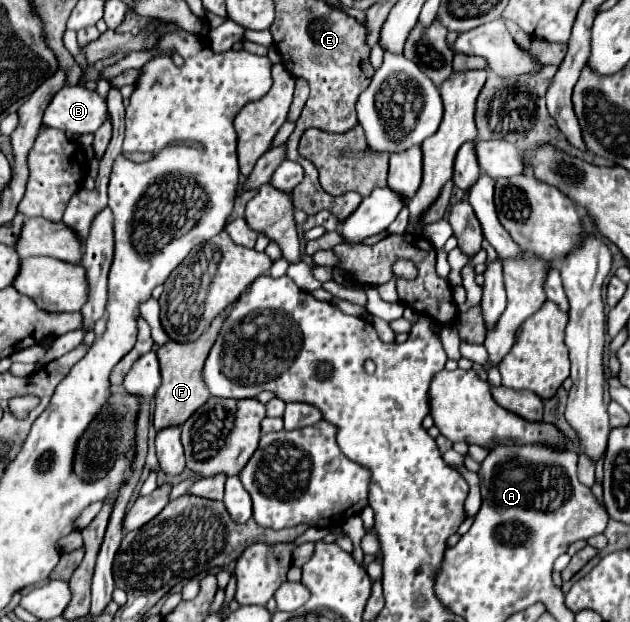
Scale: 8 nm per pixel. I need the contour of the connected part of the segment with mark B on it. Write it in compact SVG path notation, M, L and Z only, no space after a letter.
M83 84L61 88L49 102L43 124L59 128L63 132L87 134L95 132L107 118L107 104L97 94L87 90Z

